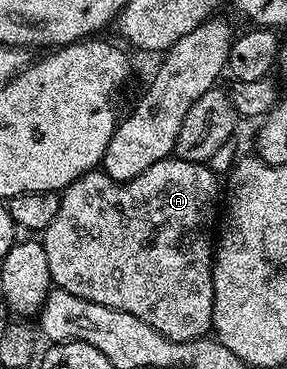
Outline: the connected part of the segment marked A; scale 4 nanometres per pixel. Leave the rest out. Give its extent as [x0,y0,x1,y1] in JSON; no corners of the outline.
[41,155,221,341]

